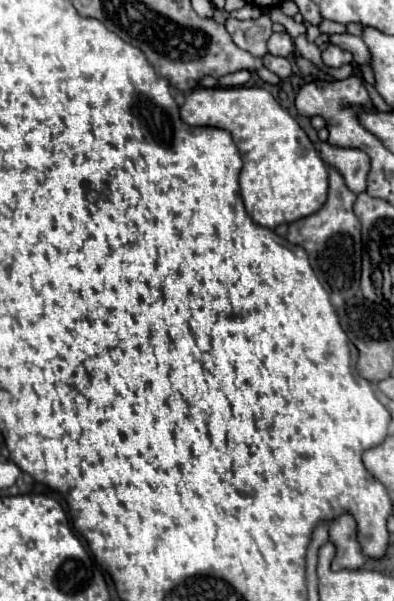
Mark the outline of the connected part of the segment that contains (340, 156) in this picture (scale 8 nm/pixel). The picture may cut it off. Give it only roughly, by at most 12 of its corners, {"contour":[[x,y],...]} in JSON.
{"contour":[[321,143],[319,155],[343,175],[353,193],[369,173],[361,149]]}

